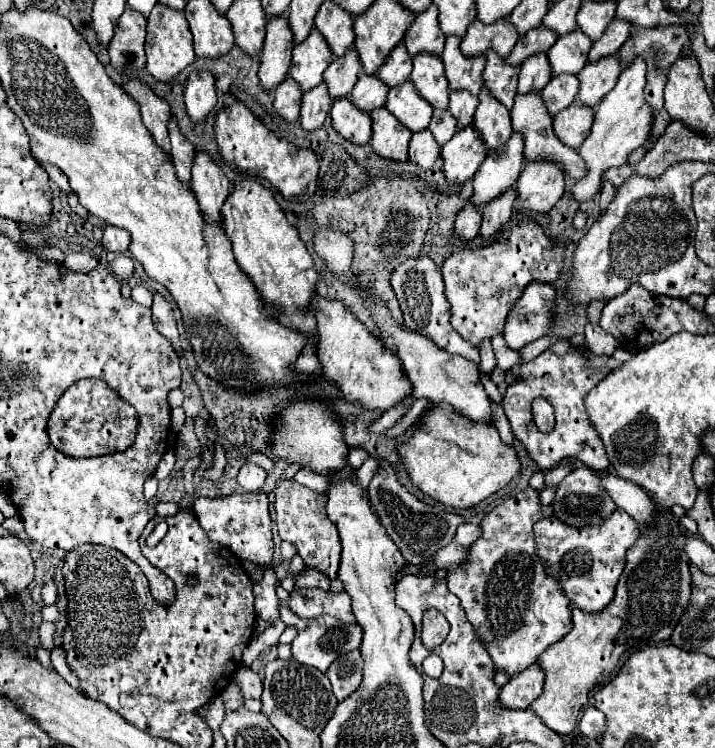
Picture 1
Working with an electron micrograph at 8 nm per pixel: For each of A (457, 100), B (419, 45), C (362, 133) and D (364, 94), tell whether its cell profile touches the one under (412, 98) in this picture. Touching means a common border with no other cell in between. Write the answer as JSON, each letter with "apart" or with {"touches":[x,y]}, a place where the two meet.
{"A":"apart","B":"apart","C":"apart","D":{"touches":[387,96]}}

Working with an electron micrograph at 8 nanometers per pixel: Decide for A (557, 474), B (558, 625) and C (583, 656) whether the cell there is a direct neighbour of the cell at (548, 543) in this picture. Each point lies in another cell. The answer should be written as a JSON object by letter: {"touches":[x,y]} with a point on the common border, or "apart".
{"A":"apart","B":{"touches":[544,565]},"C":{"touches":[616,583]}}

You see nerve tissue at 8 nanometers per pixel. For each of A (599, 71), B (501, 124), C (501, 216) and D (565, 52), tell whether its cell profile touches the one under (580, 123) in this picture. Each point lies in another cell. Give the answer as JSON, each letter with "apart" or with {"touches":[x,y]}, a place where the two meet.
{"A":{"touches":[585,104]},"B":"apart","C":"apart","D":"apart"}

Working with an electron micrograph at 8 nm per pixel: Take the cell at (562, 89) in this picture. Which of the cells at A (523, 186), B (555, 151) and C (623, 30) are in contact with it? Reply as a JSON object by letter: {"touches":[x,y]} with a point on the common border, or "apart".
{"A":"apart","B":{"touches":[545,104]},"C":"apart"}

